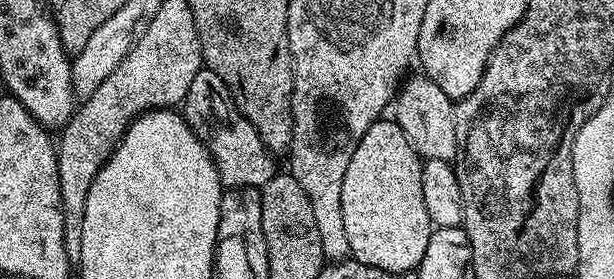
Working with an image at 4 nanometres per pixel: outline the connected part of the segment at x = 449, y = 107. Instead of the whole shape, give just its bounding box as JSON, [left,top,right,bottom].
[395,73,457,160]

